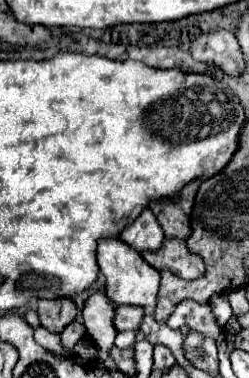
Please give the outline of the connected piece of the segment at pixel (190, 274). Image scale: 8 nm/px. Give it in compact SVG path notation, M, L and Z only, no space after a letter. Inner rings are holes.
M164 240L158 254L144 254L144 260L158 272L168 270L184 280L194 280L204 274L202 258L192 254L184 240Z

